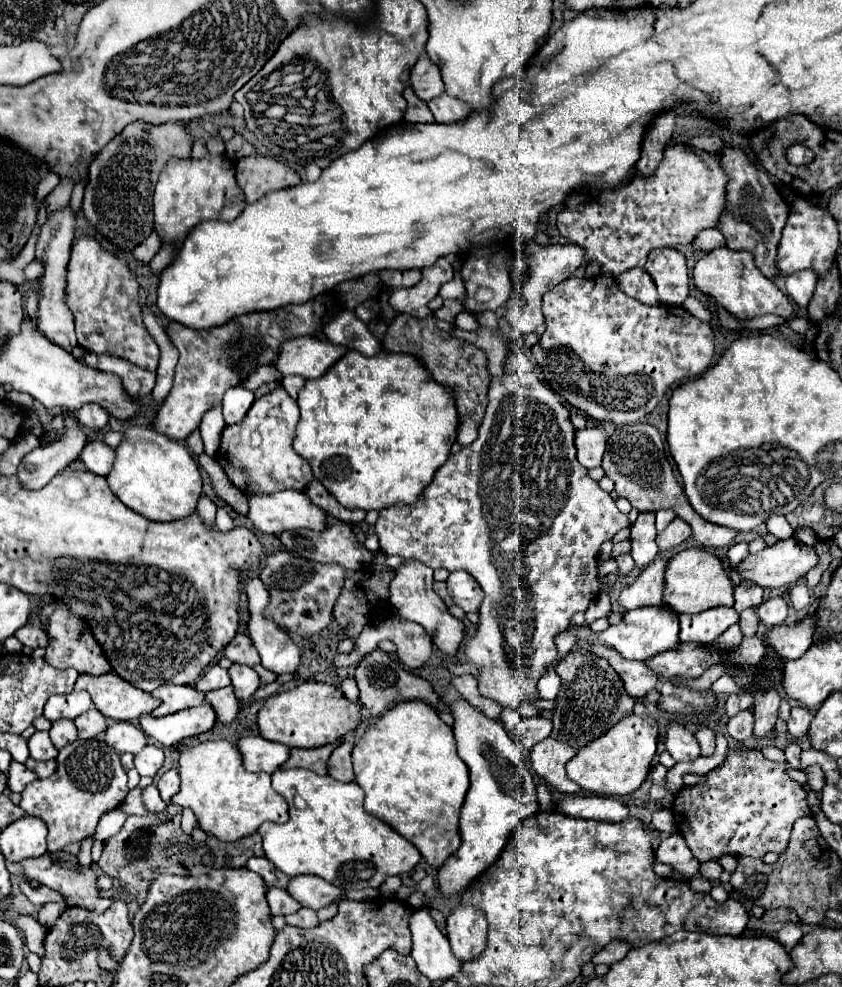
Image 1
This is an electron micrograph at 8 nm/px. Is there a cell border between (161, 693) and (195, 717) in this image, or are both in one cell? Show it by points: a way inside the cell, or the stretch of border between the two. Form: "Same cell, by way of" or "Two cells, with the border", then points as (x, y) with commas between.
Two cells, with the border (150, 715), (155, 718), (170, 716), (187, 708), (201, 706), (206, 701)

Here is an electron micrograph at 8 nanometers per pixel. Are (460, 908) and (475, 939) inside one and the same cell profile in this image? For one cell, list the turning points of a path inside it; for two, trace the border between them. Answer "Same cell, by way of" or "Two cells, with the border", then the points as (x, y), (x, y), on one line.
Same cell, by way of (468, 939)

